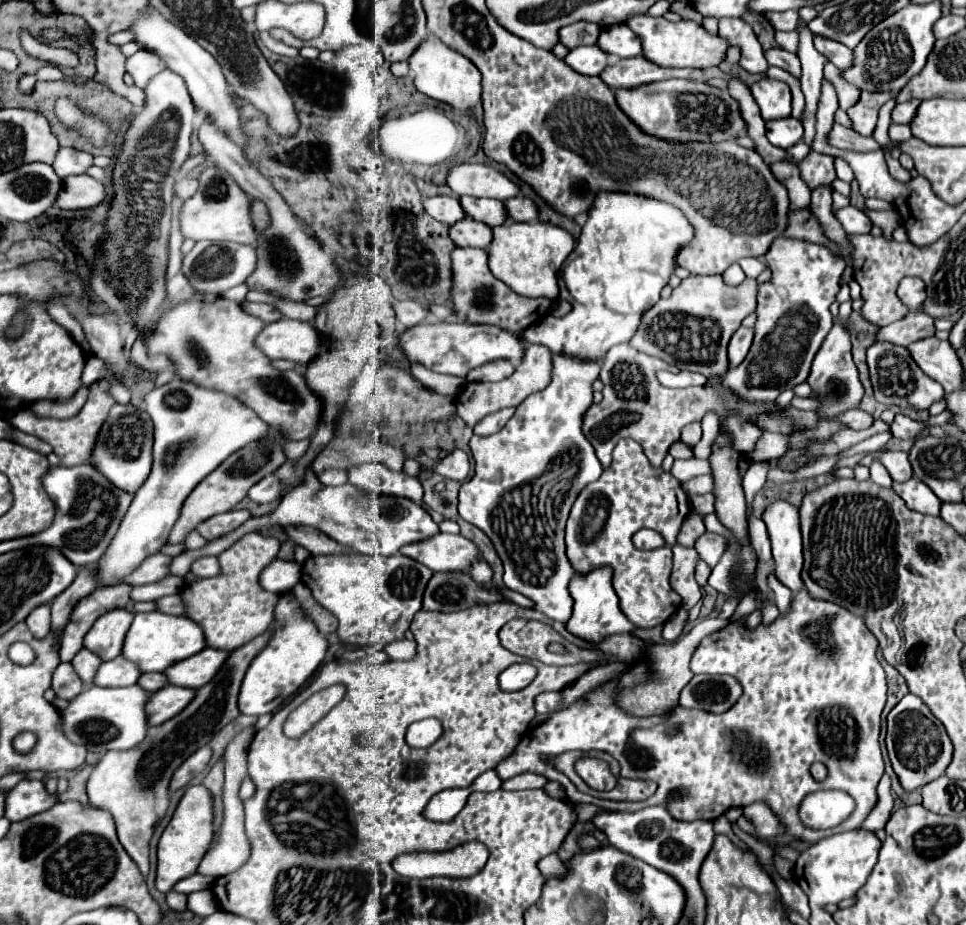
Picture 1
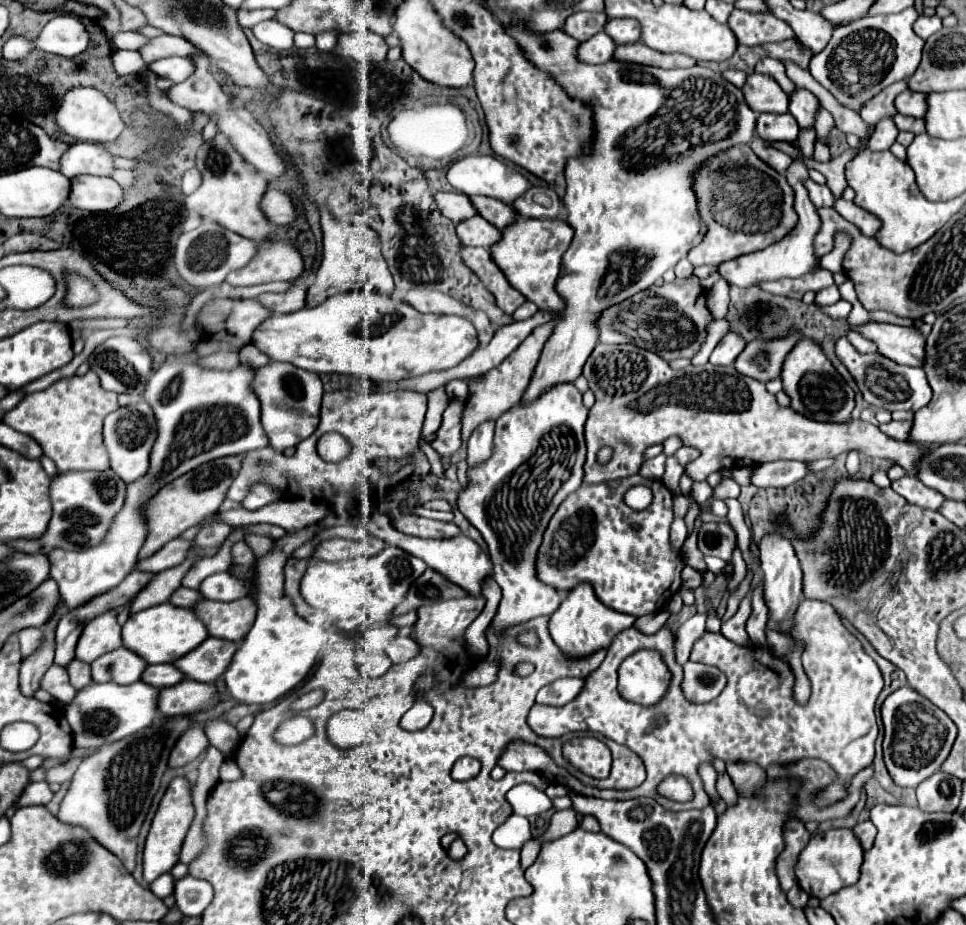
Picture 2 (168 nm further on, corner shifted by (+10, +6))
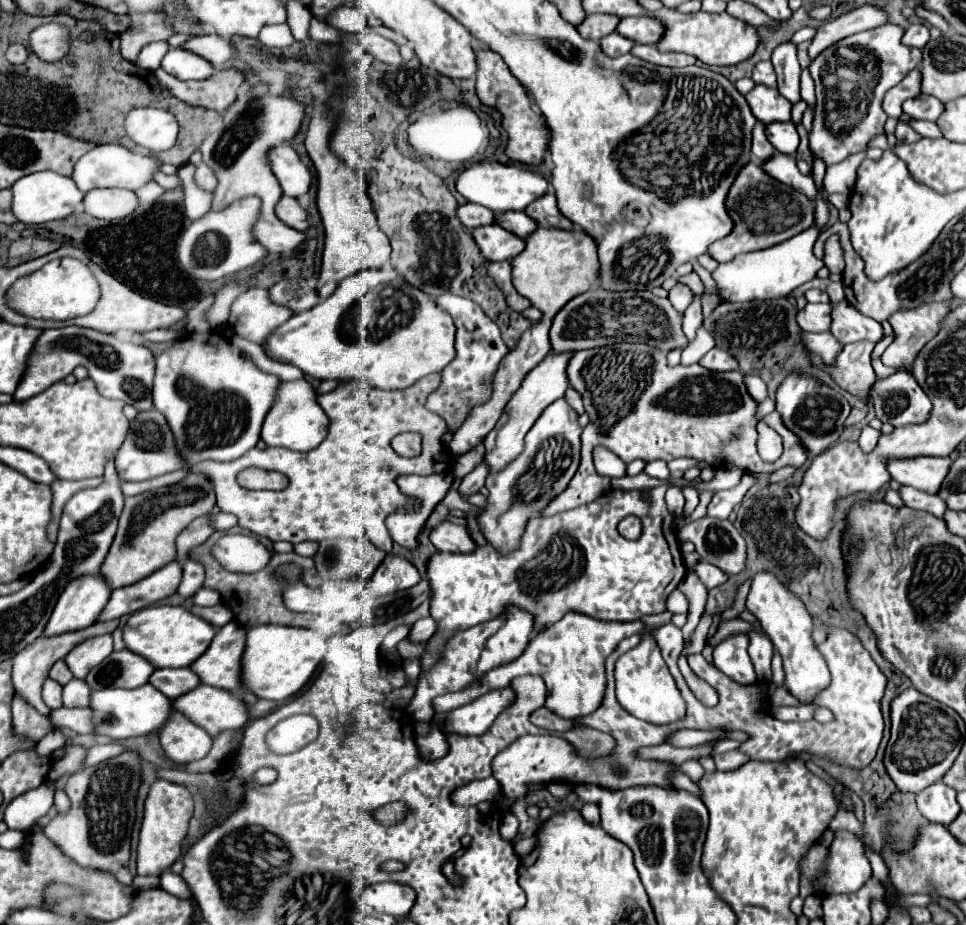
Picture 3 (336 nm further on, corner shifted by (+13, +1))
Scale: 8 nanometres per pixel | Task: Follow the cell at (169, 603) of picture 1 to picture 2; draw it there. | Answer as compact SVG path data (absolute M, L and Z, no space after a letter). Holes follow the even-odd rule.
M177 587L177 589L173 591L173 595L169 597L169 601L171 601L173 605L179 605L179 607L193 607L199 599L201 599L199 591L187 589L187 587Z

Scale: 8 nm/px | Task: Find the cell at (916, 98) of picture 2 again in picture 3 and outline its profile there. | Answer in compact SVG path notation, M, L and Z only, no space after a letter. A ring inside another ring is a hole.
M920 94L918 98L912 98L912 100L904 102L904 114L908 114L914 120L936 122L942 112L944 112L944 102L940 102L934 96Z

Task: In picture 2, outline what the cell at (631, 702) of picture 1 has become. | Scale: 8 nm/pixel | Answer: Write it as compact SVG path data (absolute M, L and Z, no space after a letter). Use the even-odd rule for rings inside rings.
M697 613L691 619L687 619L675 633L675 659L679 665L687 663L693 643L705 633L705 619L707 615Z

